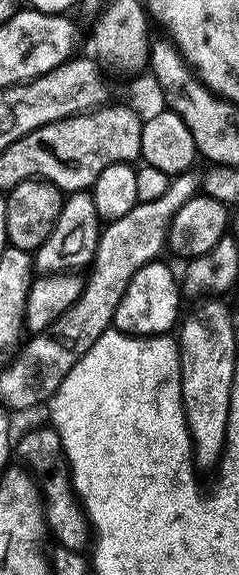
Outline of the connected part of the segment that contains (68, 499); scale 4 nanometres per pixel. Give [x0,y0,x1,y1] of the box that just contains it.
[16,427,90,551]

